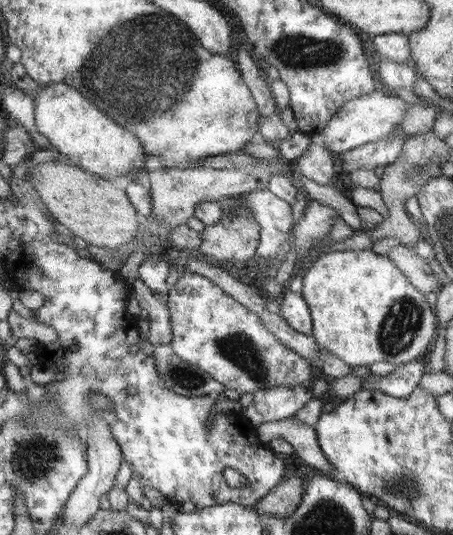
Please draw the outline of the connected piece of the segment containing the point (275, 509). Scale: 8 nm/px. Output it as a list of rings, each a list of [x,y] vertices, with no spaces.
[[[296,474],[287,481],[280,483],[272,491],[254,506],[259,513],[276,517],[276,519],[285,519],[296,511],[301,503],[302,487],[304,484],[304,474]]]

